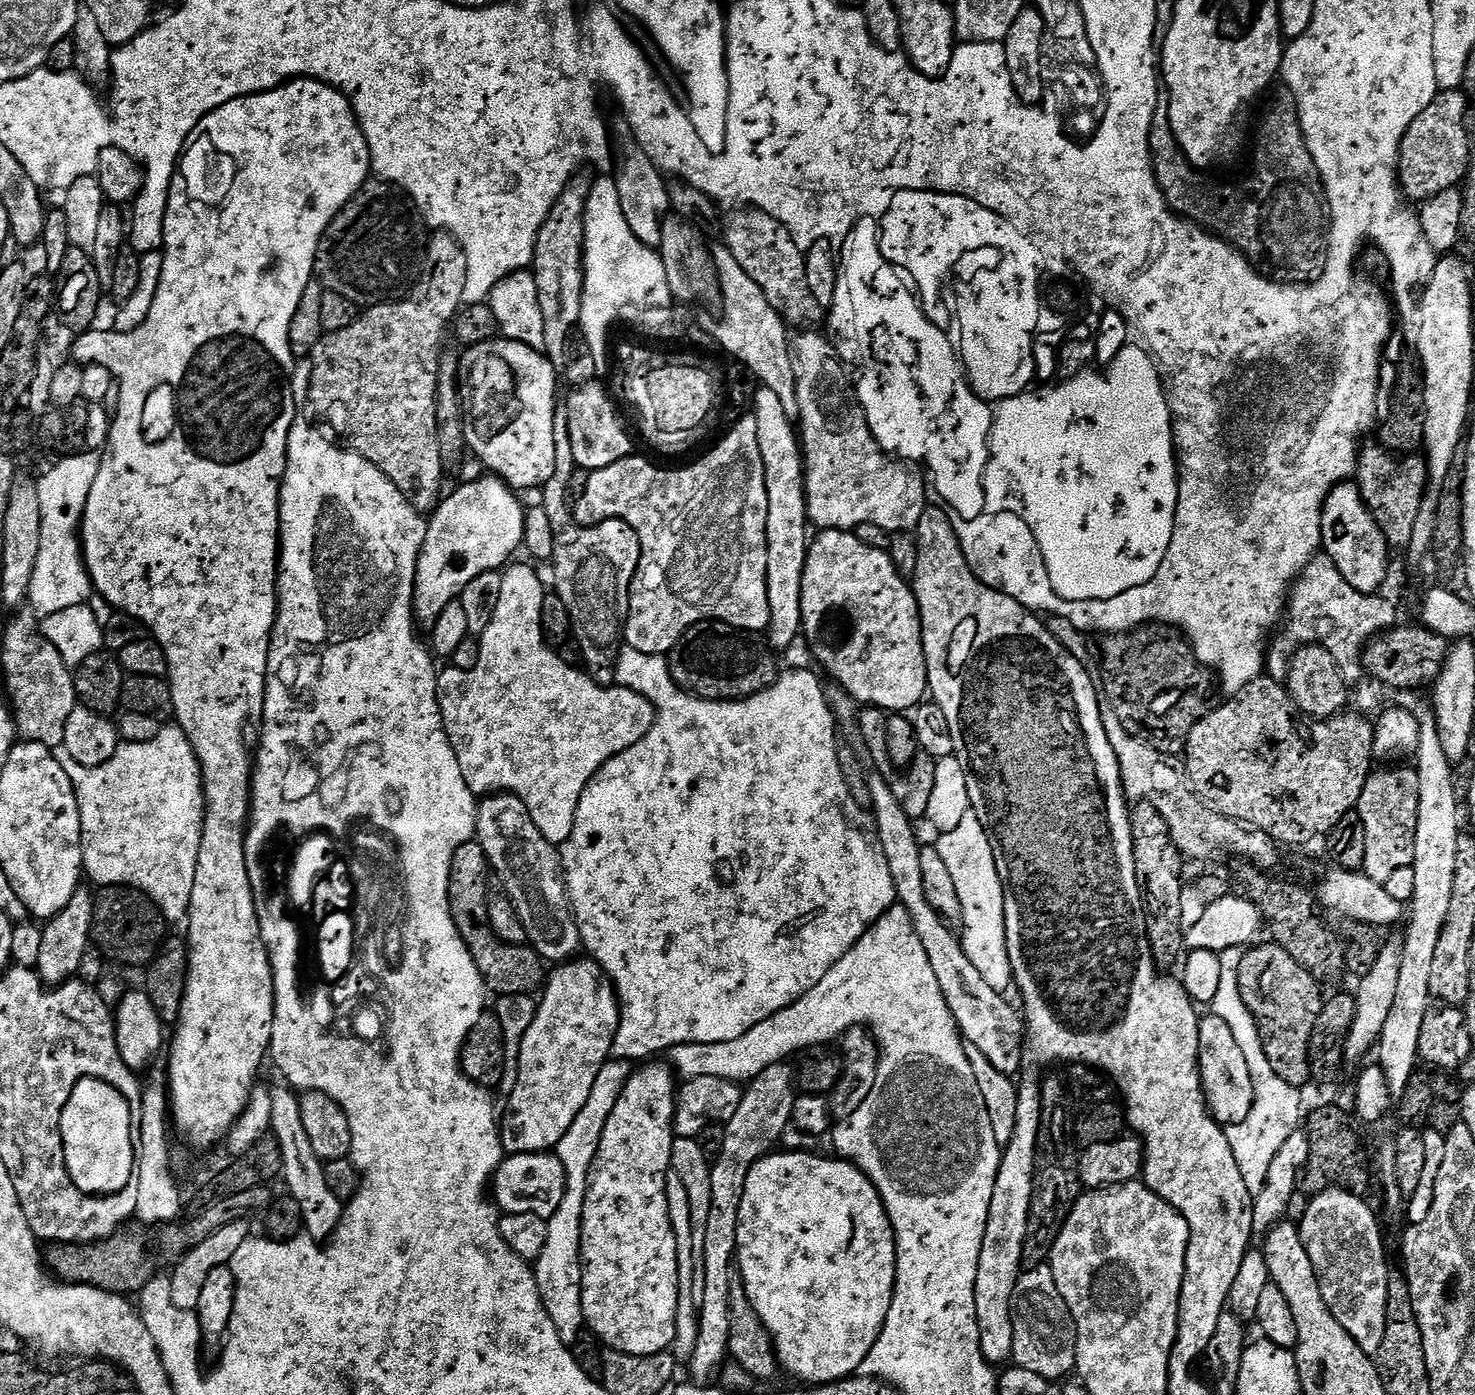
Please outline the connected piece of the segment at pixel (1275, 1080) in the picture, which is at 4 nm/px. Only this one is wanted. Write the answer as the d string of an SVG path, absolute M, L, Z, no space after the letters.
M1239 947L1226 949L1219 957L1221 962L1221 978L1218 992L1210 1003L1211 1015L1222 1018L1226 1026L1230 1026L1230 1034L1234 1034L1234 1042L1242 1050L1246 1062L1250 1066L1252 1085L1256 1087L1256 1100L1248 1117L1241 1124L1230 1124L1224 1128L1226 1138L1230 1142L1230 1150L1234 1150L1234 1158L1238 1162L1238 1170L1242 1170L1242 1182L1246 1182L1249 1197L1261 1193L1266 1185L1266 1174L1274 1156L1282 1148L1282 1144L1297 1131L1298 1124L1292 1116L1276 1116L1276 1112L1292 1112L1296 1108L1297 1089L1291 1088L1278 1074L1274 1074L1270 1062L1264 1053L1264 1040L1256 1025L1256 1019L1251 1010L1242 1002L1242 994L1238 986L1238 966L1242 952Z

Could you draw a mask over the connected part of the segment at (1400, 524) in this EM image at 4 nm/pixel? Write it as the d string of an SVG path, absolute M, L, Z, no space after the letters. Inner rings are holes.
M1381 446L1359 453L1354 483L1360 490L1364 504L1376 517L1382 534L1388 539L1389 549L1407 549L1410 534L1414 534L1414 521L1422 508L1428 487L1428 462L1420 454L1396 455Z

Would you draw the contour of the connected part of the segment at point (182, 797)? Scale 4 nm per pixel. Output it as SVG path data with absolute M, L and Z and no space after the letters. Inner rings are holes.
M179 726L171 727L161 727L159 734L154 738L150 738L148 742L138 742L137 744L121 743L114 755L96 768L87 768L78 762L74 762L74 758L70 758L70 754L66 751L60 750L56 752L57 762L62 766L62 770L66 770L66 774L76 791L76 801L78 802L78 810L82 818L80 845L84 855L84 872L87 879L89 876L96 883L96 886L123 884L126 888L137 888L156 903L160 908L160 913L164 915L165 921L168 922L172 922L172 920L183 921L185 919L186 909L190 902L190 894L192 893L194 874L196 873L196 850L202 838L202 826L204 825L204 790L200 782L200 761L197 760L183 730Z

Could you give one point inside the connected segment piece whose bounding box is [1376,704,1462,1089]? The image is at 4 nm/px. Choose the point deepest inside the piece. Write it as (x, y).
(1437, 830)

